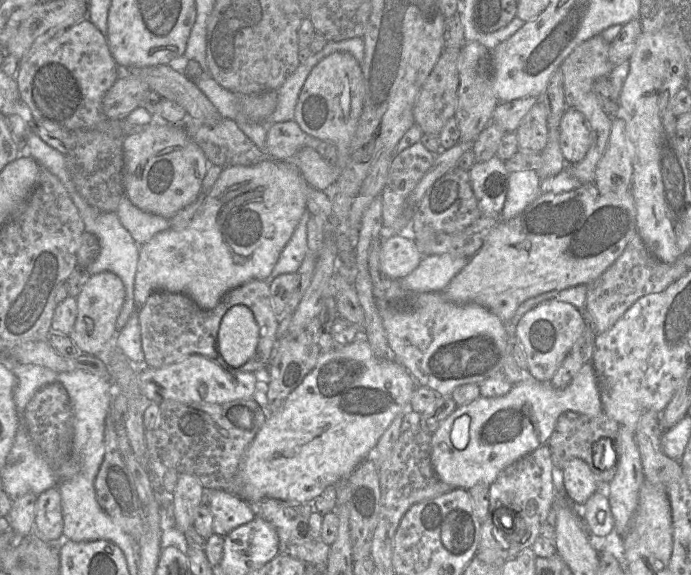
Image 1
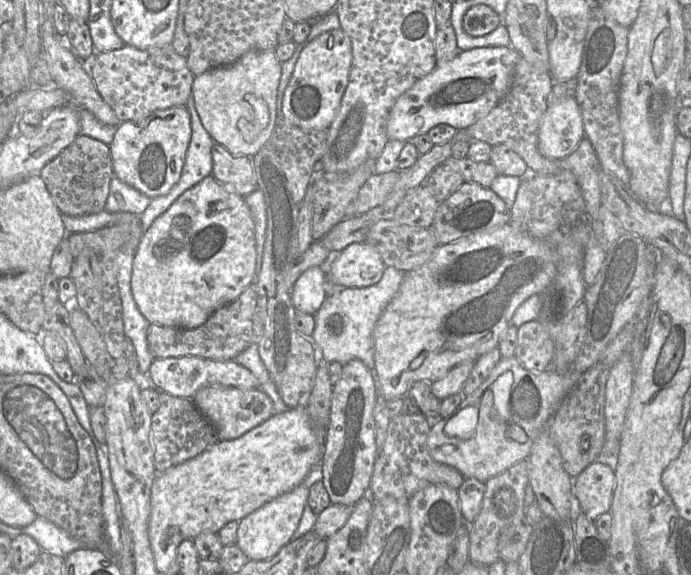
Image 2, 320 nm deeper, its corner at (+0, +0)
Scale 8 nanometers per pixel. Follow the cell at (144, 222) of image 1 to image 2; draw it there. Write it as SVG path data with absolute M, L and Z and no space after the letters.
M115 175L111 180L105 210L111 213L131 213L141 216L152 199Z

